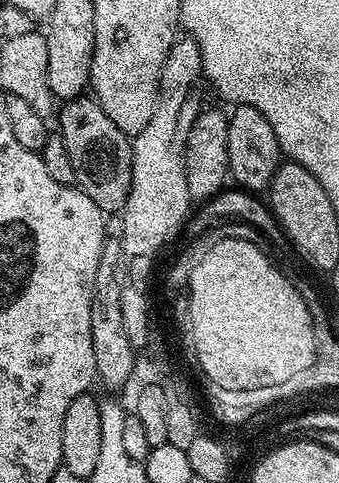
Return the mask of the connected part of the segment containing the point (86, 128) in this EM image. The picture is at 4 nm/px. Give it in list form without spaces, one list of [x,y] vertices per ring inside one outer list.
[[[83,95],[67,100],[63,105],[66,106],[63,109],[61,106],[56,117],[56,122],[58,121],[56,129],[61,134],[64,146],[67,148],[68,158],[72,161],[77,188],[82,189],[84,195],[88,195],[88,199],[92,199],[92,203],[96,203],[96,207],[100,207],[102,213],[121,214],[128,203],[128,195],[132,187],[132,151],[134,146],[131,138],[124,131],[120,131],[120,127],[116,127],[116,123],[112,123],[112,119],[108,119],[108,115],[104,115],[104,111],[99,107],[97,101],[89,96]]]

